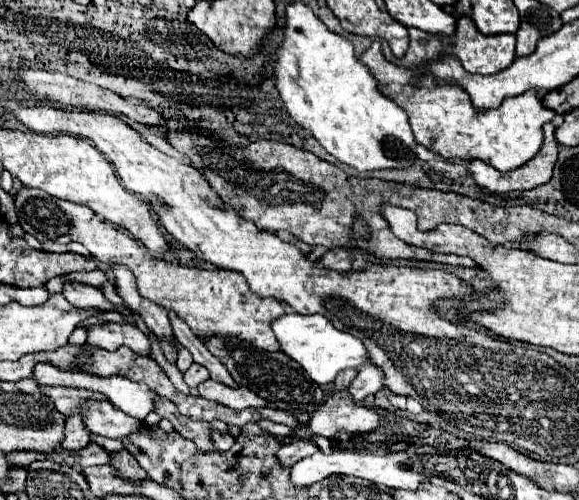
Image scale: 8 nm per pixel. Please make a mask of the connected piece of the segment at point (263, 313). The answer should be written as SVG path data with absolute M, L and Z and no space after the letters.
M22 188L16 194L16 214L20 226L30 232L40 242L48 238L54 242L80 242L88 248L90 256L102 262L118 262L132 270L136 276L138 290L144 298L174 310L194 334L198 336L236 336L240 340L262 346L264 350L278 352L278 340L272 332L272 322L284 316L284 306L274 298L260 298L248 292L246 280L234 270L208 270L198 266L182 266L174 262L166 262L160 258L152 258L148 250L128 234L100 220L90 208L66 200L58 200L42 190Z

